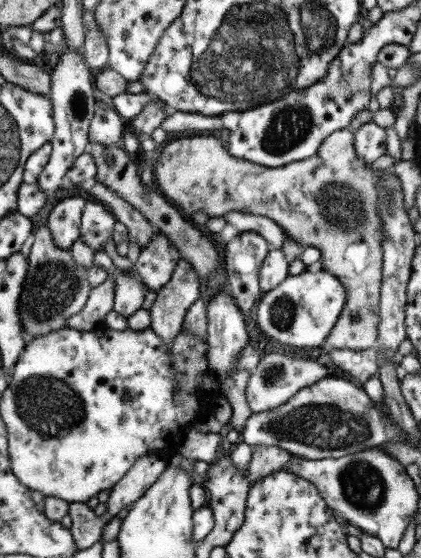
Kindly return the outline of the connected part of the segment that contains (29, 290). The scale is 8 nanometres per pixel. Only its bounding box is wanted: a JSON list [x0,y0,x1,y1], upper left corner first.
[19,224,92,342]

